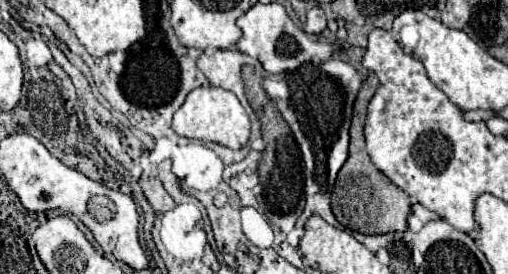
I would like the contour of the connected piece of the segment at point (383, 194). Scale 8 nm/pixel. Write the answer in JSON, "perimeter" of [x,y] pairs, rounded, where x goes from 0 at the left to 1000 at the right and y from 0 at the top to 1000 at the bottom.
{"perimeter":[[[726,270],[726,285],[715,299],[707,350],[699,365],[695,394],[695,445],[691,445],[691,526],[687,526],[687,577],[679,606],[667,620],[659,686],[652,701],[652,759],[659,796],[671,825],[711,847],[711,854],[762,854],[762,847],[797,847],[801,839],[801,796],[809,781],[809,723],[801,701],[781,686],[762,642],[754,642],[738,599],[730,599],[730,577],[719,547],[719,496],[715,496],[715,453],[722,438],[722,380],[730,350],[738,350],[738,321],[746,321],[746,285],[738,270]]]}

